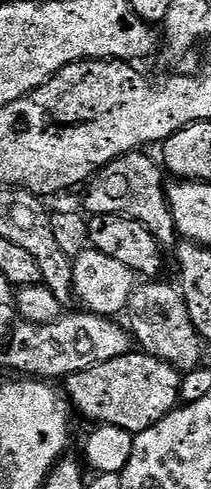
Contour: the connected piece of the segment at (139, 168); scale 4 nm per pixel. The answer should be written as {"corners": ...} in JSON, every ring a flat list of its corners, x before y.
{"corners":[[135,150,125,156,117,156,112,163,105,164,85,189,85,211,91,217,127,216,129,220,143,224,162,249,170,250,179,243,180,237,169,208,169,198,166,197,168,184,166,180,162,181,164,172,159,161,155,157,154,161,152,157,145,156,146,154,145,151]]}

